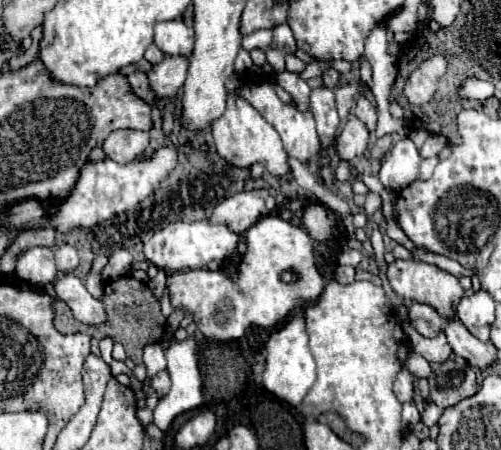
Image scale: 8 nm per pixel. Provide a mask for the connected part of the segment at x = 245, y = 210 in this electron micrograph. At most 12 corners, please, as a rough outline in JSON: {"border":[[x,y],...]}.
{"border":[[266,190],[238,192],[218,204],[212,224],[244,234],[264,214]]}

